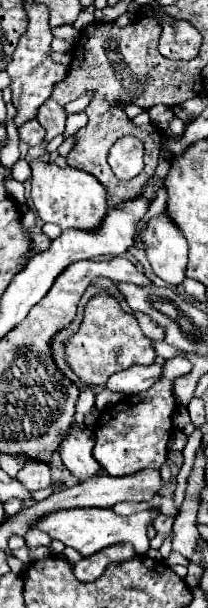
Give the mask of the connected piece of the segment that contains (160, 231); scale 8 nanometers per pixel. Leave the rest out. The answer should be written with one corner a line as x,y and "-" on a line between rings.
167,211
149,219
139,231
137,239
145,243
147,261
157,277
171,285
179,285
185,279
189,251
187,239
179,225
167,217

